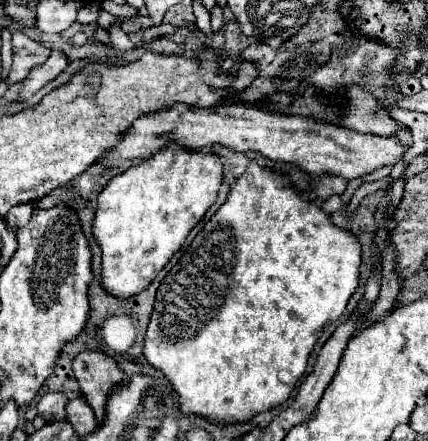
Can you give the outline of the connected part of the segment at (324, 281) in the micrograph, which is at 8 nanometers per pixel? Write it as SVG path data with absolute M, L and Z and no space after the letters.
M250 161L246 173L238 177L238 181L232 185L232 191L226 199L226 203L212 215L212 219L202 227L202 231L192 241L190 249L180 257L180 261L170 269L170 273L160 283L160 289L156 293L154 311L148 323L148 331L144 335L144 357L146 361L164 373L164 377L170 381L172 389L178 393L178 407L182 415L194 413L202 415L212 423L220 425L236 425L236 423L250 423L254 415L262 411L270 411L284 401L290 399L298 379L306 373L308 357L318 341L318 333L322 329L336 321L344 311L358 287L358 267L360 267L360 243L358 239L344 229L338 229L332 225L330 215L326 215L320 207L316 207L310 201L304 201L300 193L288 183L286 177L282 177L276 171L258 167L256 161Z

